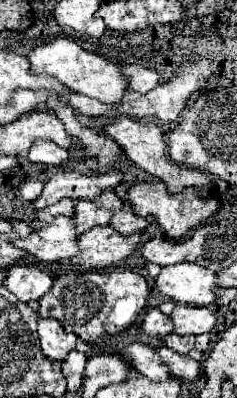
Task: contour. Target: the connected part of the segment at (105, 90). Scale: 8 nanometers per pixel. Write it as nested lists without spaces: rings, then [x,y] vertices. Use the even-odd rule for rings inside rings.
[[[57,38],[53,42],[49,42],[49,44],[33,48],[27,54],[27,60],[31,64],[31,72],[47,74],[47,76],[59,80],[61,84],[65,84],[69,90],[85,94],[85,96],[95,98],[95,100],[105,102],[105,104],[119,102],[123,92],[127,90],[127,82],[119,74],[119,64],[83,50],[73,40],[67,40],[67,38]]]

